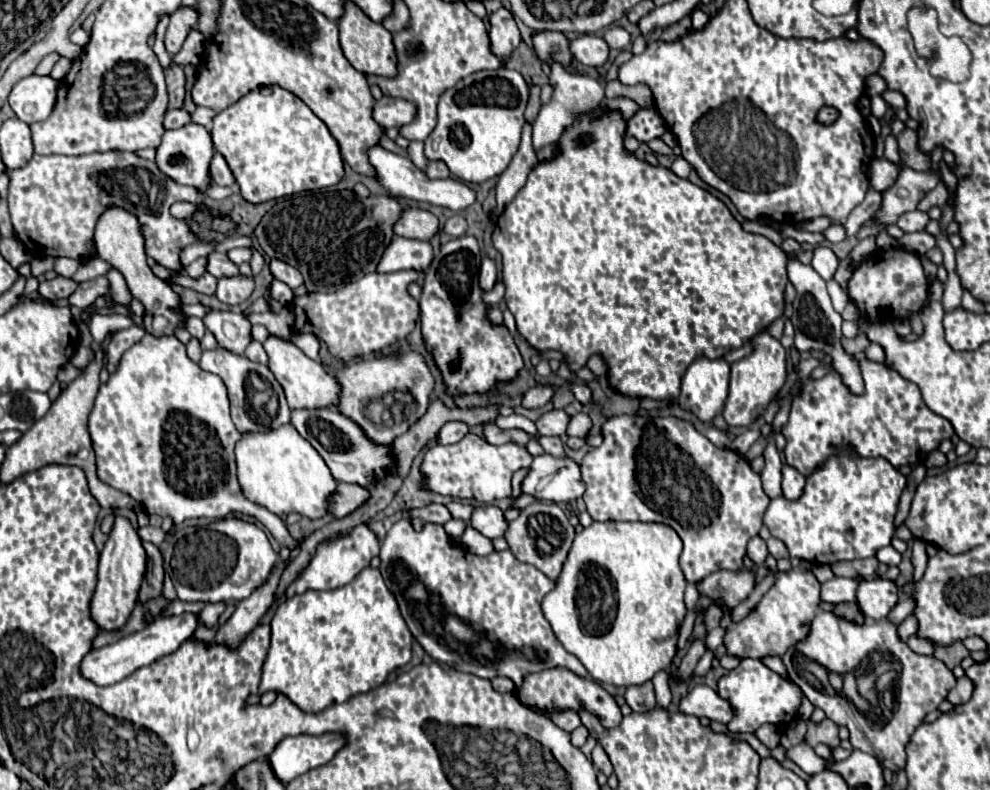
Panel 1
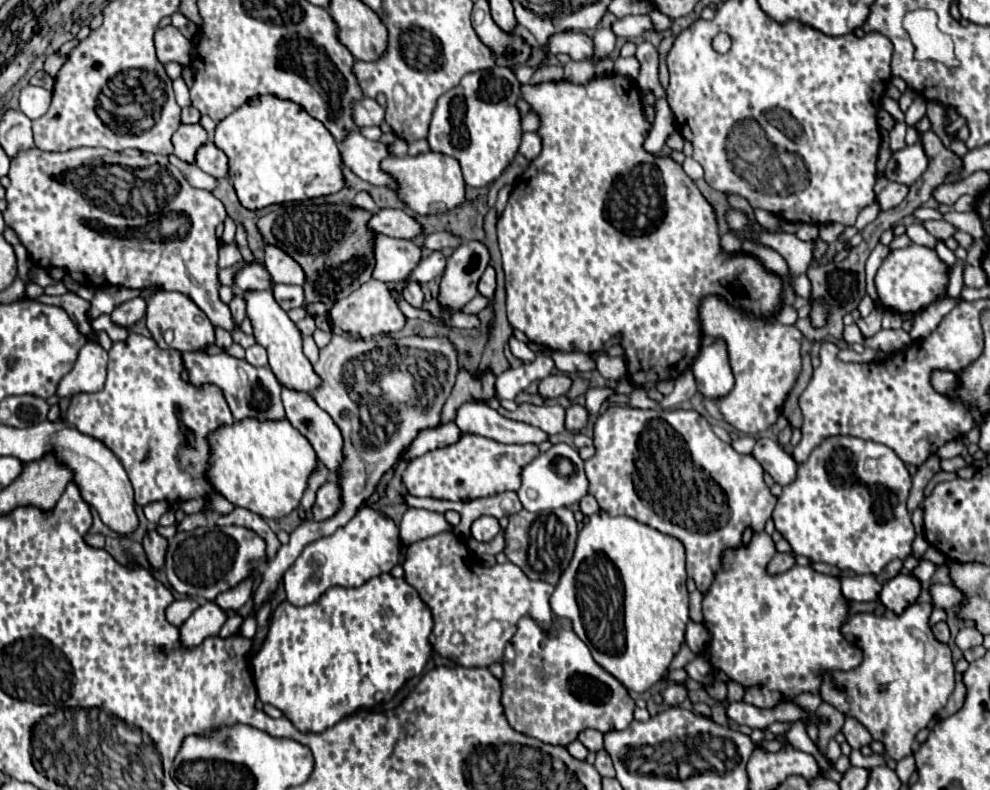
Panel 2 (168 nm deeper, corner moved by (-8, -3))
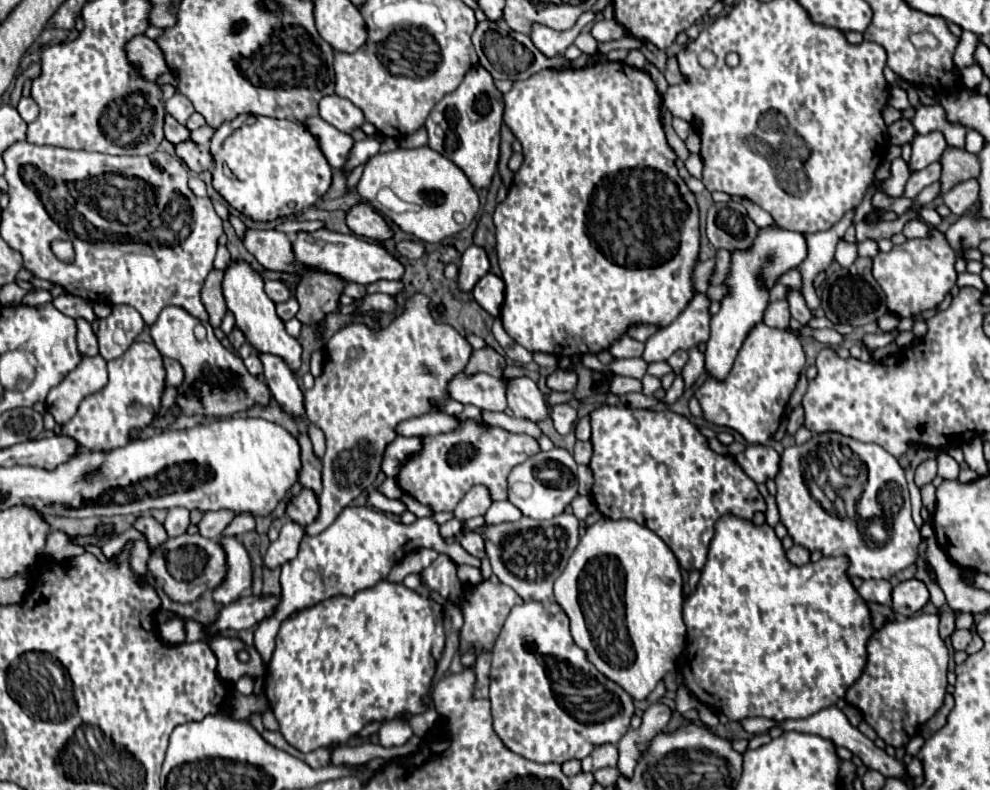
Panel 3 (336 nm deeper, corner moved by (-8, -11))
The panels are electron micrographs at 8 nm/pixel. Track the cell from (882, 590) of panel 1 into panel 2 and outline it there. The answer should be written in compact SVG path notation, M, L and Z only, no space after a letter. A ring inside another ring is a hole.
M899 573L897 577L883 583L879 593L879 601L895 615L901 615L911 603L915 603L919 595L919 581L909 573Z

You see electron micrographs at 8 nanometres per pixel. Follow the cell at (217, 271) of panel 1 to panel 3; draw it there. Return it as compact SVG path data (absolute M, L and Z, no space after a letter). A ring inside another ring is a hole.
M265 281L265 291L273 303L283 303L291 299L291 291L283 281Z

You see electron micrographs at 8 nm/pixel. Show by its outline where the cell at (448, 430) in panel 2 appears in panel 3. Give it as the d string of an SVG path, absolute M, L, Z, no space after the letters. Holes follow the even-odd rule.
M395 437L383 453L383 461L381 461L381 471L387 477L395 477L399 471L399 465L407 461L407 455L413 455L415 451L419 451L419 437L415 439L403 439L403 437Z

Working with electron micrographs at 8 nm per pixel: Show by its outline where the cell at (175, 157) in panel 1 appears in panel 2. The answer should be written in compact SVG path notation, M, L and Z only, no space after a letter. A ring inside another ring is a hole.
M179 125L179 129L173 135L175 155L185 163L195 163L197 149L207 141L207 131L201 125Z

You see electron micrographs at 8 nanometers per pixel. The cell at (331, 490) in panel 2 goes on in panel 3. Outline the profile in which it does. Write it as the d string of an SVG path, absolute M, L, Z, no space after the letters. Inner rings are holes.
M301 489L299 495L291 497L285 513L295 521L299 523L301 527L309 525L315 521L315 515L319 513L319 503L317 503L317 495L313 491L307 491L307 489Z

